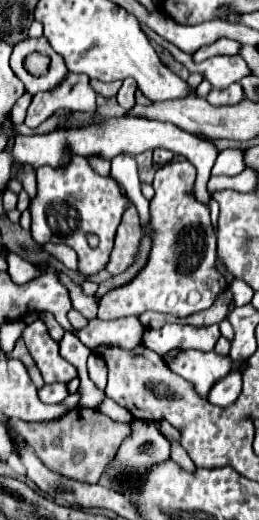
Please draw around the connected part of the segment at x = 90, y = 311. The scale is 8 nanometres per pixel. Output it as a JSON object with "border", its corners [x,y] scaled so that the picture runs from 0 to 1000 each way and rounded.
{"border":[[[239,525],[239,540],[255,540],[255,548],[263,548],[270,563],[278,563],[278,590],[286,590],[293,598],[309,598],[332,613],[363,613],[363,610],[371,610],[371,594],[378,594],[363,571],[324,567],[317,556],[309,556],[309,548],[286,544],[255,525]]]}

